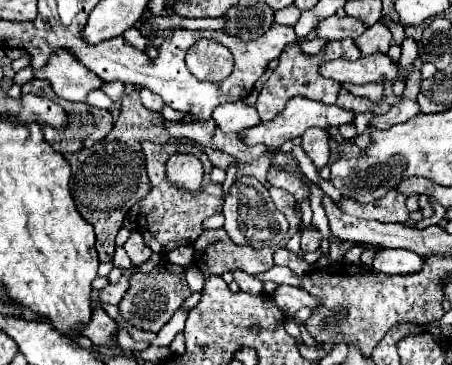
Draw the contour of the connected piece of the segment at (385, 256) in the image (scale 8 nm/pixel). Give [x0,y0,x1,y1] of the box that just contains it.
[374,248,424,276]

